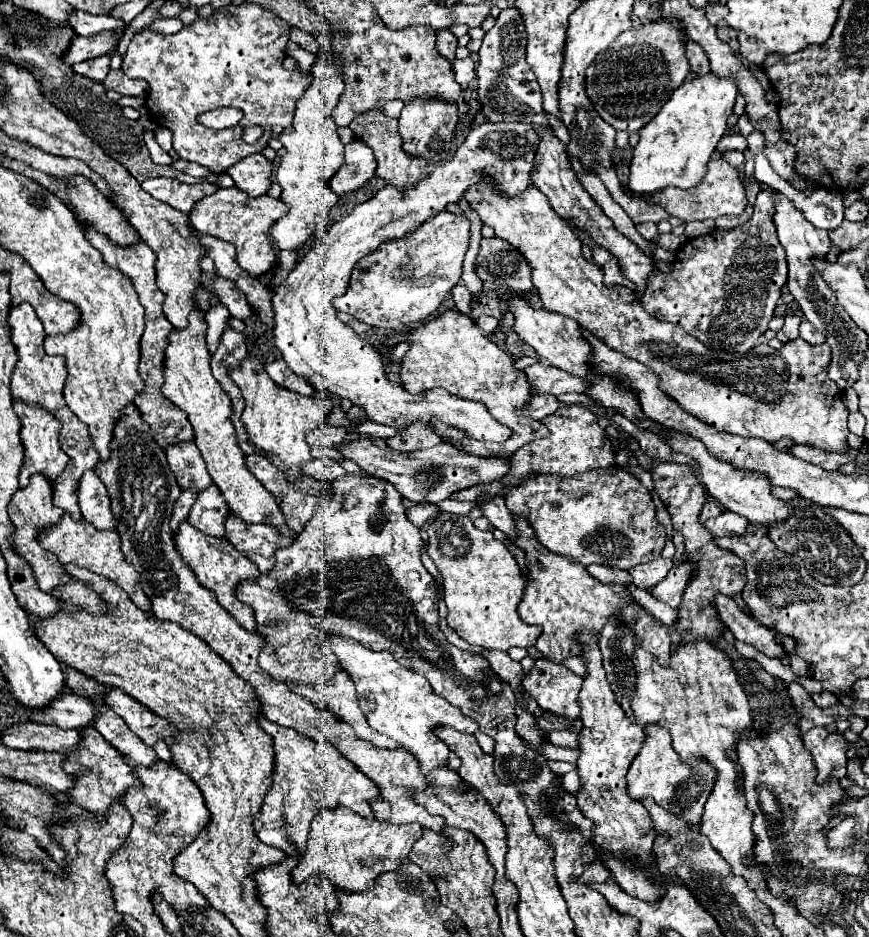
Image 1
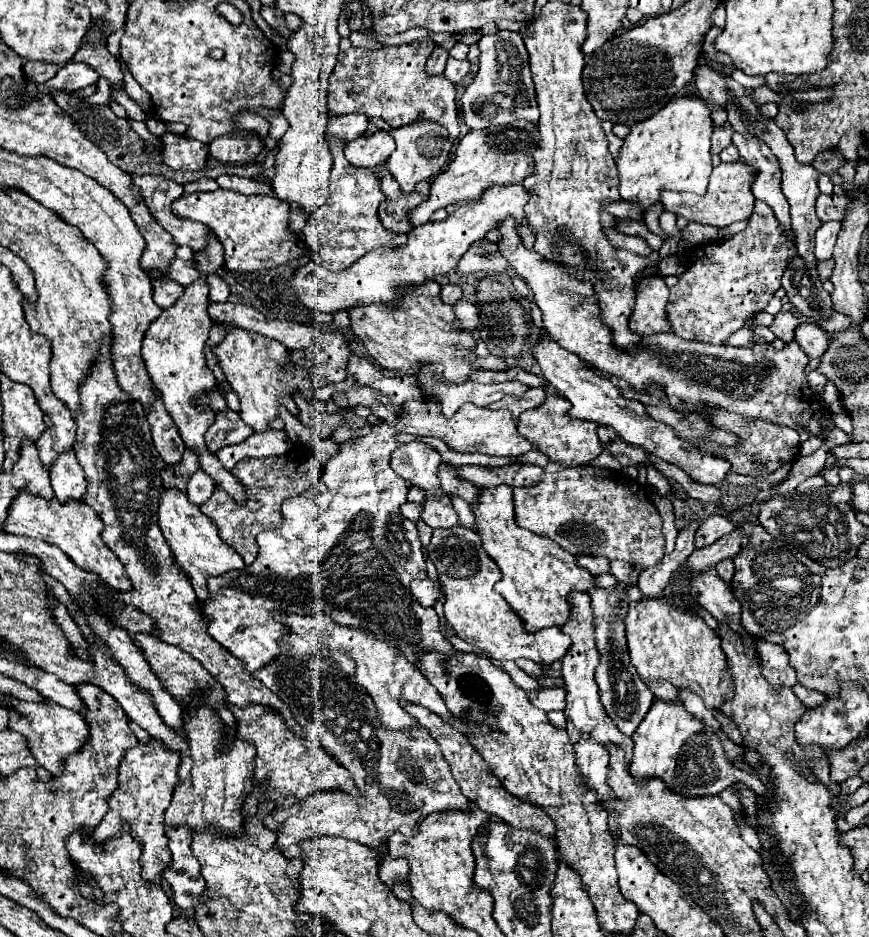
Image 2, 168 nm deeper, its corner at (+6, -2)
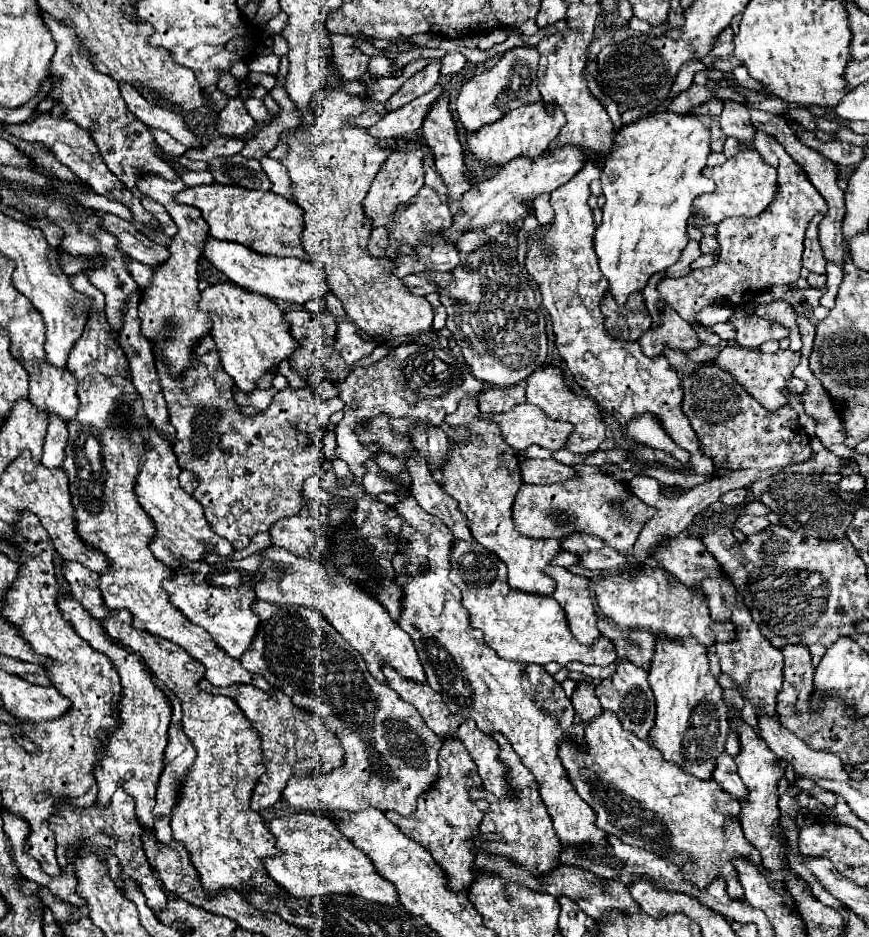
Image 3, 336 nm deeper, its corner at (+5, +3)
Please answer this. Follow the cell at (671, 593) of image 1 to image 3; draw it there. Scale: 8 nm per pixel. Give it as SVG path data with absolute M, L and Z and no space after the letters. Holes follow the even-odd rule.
M743 515L743 517L739 517L737 519L737 523L735 523L747 537L749 535L755 535L755 533L759 533L759 531L763 531L763 529L767 529L769 527L769 519L767 519L767 515L765 517L753 517L753 515Z

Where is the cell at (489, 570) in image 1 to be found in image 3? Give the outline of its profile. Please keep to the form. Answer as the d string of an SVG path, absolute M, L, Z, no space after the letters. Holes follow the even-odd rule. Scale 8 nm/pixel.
M455 541L451 551L451 573L449 579L461 589L463 607L469 611L471 625L483 631L485 643L509 661L525 661L547 665L557 661L561 667L579 661L585 665L611 665L617 661L617 651L611 639L597 637L591 645L579 643L569 631L567 619L559 603L549 595L525 595L523 591L513 591L507 583L505 563L481 547L477 541Z

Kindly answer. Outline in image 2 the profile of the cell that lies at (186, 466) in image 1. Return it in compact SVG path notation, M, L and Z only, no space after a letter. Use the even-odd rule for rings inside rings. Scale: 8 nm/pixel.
M156 392L156 402L150 406L148 422L150 422L150 428L152 428L154 446L160 452L162 460L166 464L178 464L186 448L184 448L180 432L178 432L178 428L172 420L172 416L166 412L158 392Z

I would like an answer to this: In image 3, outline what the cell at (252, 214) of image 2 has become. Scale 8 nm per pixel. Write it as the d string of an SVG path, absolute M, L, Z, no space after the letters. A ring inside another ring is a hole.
M199 185L187 187L175 195L177 203L193 205L201 211L203 219L209 225L209 231L215 239L221 241L235 241L249 247L261 255L275 255L275 257L295 257L307 261L307 251L301 247L301 231L303 231L303 211L297 203L265 191L243 189L237 185Z

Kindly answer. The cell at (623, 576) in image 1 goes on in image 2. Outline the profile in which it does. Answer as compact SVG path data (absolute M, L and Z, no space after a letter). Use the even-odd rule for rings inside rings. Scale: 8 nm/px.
M578 556L578 564L582 568L586 568L592 576L610 572L610 562L604 558L598 558L598 556Z

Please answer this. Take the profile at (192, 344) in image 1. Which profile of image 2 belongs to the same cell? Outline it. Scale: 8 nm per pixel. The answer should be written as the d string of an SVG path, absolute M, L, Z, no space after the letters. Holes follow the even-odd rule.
M210 240L208 248L200 254L194 254L194 260L198 262L198 270L202 272L202 278L196 280L194 284L186 286L184 294L180 296L180 300L176 300L174 306L162 310L162 314L150 324L144 342L142 342L142 358L146 362L146 370L156 386L156 390L162 396L162 402L168 410L168 414L174 418L180 436L186 444L186 448L192 448L192 452L198 454L200 460L200 470L208 472L208 476L212 476L212 480L224 488L238 504L244 504L244 484L240 484L240 480L236 480L236 476L232 476L230 470L224 468L224 464L220 464L218 456L214 452L208 450L204 434L206 430L214 424L216 412L212 408L200 408L196 402L202 394L210 392L212 388L218 386L212 370L206 366L206 358L204 358L204 342L208 340L208 332L214 326L214 322L208 318L208 286L204 282L206 274L216 272L216 268L220 268L224 264L224 256L222 256L222 244L218 240Z

